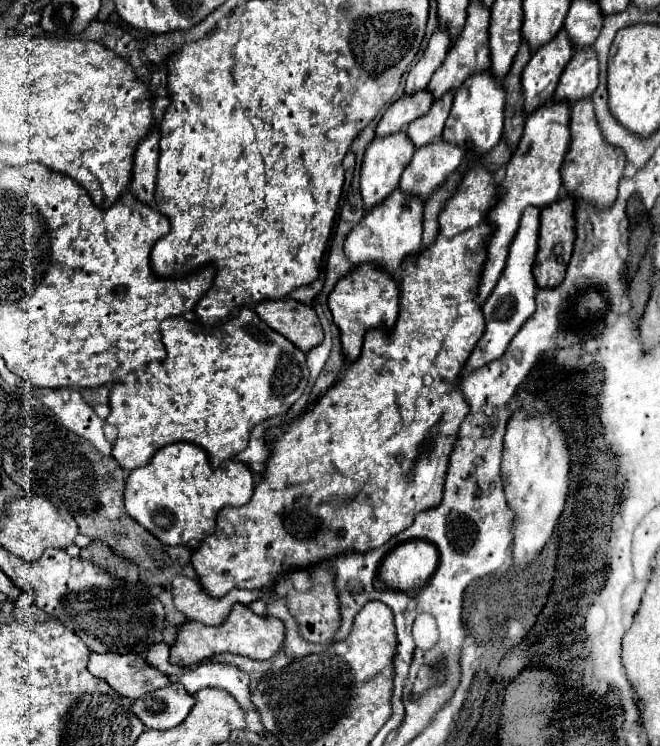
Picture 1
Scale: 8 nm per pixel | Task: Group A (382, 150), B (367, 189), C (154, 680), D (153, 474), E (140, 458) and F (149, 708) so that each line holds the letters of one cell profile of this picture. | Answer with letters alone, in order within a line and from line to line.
A B
C
D
E
F

